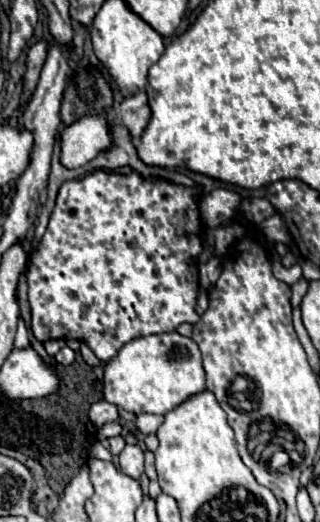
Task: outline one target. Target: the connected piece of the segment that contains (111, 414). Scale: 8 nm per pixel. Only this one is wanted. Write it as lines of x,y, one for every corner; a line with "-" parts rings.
100,400
100,402
90,406
88,416
96,426
102,426
108,422
118,422
118,408
106,400

